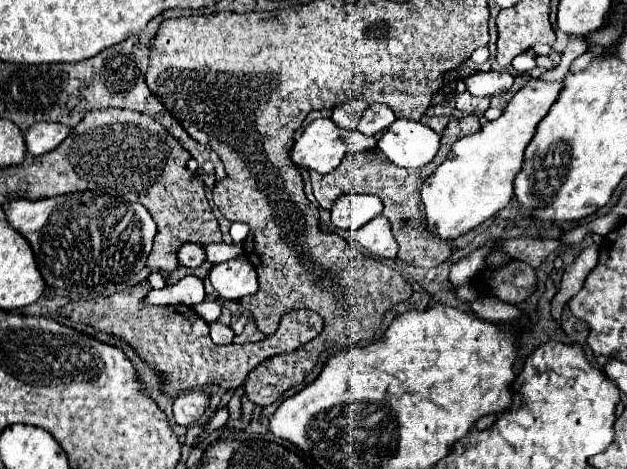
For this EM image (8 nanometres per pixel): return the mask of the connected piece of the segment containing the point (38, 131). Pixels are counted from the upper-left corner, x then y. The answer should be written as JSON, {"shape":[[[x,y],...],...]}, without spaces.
{"shape":[[[36,122],[26,132],[26,148],[32,156],[42,156],[50,150],[54,150],[66,136],[70,134],[70,128],[64,124],[52,124],[52,122]]]}

